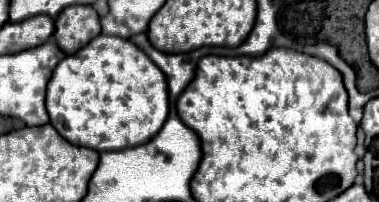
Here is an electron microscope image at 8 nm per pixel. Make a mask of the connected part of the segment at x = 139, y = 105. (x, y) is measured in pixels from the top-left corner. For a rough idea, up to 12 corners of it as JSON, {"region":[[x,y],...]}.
{"region":[[99,34],[47,84],[51,124],[103,152],[167,120],[163,72]]}

